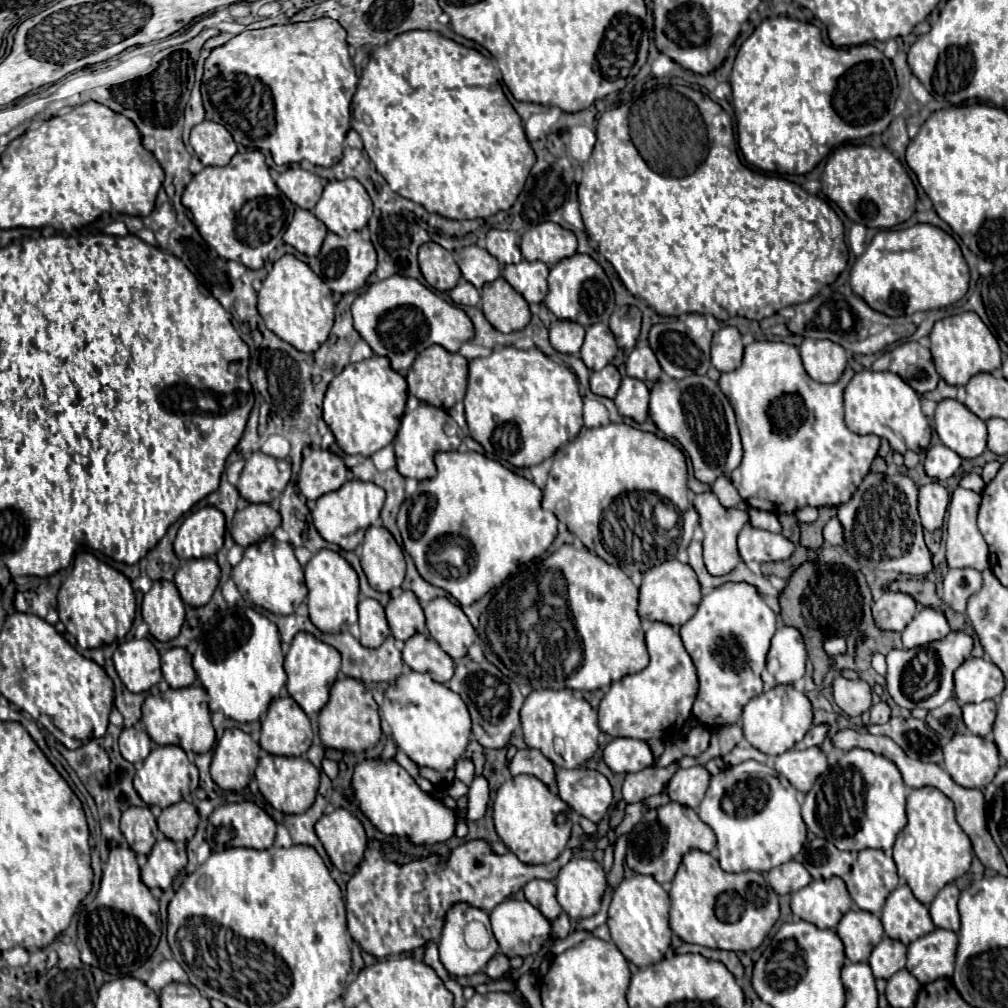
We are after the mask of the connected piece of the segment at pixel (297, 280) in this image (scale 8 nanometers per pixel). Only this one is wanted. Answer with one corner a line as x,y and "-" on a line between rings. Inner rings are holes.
292,254
274,262
274,268
262,282
258,292
258,312
266,326
284,342
292,344
300,352
316,352
330,336
334,324
334,302
330,288

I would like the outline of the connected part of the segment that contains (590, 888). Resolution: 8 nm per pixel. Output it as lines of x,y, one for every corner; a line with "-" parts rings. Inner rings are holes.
572,858
558,874
556,900
572,918
590,918
598,914
602,894
606,890
606,876
602,864
590,858

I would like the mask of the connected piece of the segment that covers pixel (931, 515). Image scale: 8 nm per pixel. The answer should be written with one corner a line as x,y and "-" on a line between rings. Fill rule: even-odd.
932,482
932,484
920,486
918,512
920,512
922,526
928,532
934,532
934,530
942,528
948,504
950,504
950,492
942,484

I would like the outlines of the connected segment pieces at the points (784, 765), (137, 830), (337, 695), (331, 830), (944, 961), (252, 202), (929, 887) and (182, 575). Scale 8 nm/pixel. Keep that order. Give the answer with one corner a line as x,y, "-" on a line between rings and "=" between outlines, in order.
808,748
808,750
788,750
776,758
774,768
788,778
788,782
800,790
808,792
816,778
828,768
826,756
820,748
=
128,808
122,814
122,834
136,854
148,856
158,838
156,818
148,808
=
356,678
336,680
330,688
330,700
322,708
318,716
320,724
320,738
326,748
336,750
350,750
350,752
364,752
380,740
380,718
378,718
378,704
372,698
372,692
=
336,808
332,814
324,814
316,822
316,834
340,872
352,874
360,866
366,852
366,834
360,820
348,810
=
936,928
934,932
914,940
908,946
908,962
906,970
920,980
920,984
928,984
938,978
950,978
954,968
958,936
952,930
=
260,150
238,152
228,166
206,166
198,172
182,194
182,204
192,212
192,220
204,238
222,258
242,262
248,268
262,268
277,238
284,233
286,214
282,194
276,188
264,154
=
936,788
910,790
906,814
908,826
894,844
894,862
898,866
898,876
906,880
912,894
924,906
930,906
934,896
948,882
954,882
968,872
972,862
972,844
954,818
954,806
950,798
=
214,558
188,560
176,572
174,584
188,606
206,606
218,586
220,568

